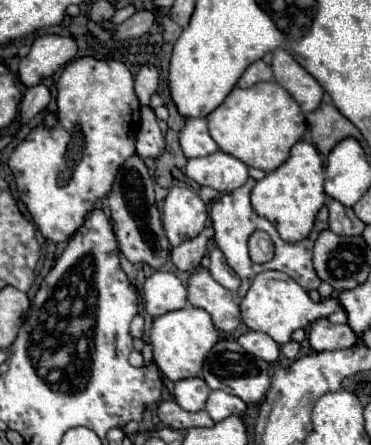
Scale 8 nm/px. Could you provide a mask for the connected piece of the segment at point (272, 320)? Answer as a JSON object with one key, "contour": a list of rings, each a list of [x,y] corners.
{"contour":[[[261,272],[255,276],[251,288],[247,290],[245,298],[239,304],[241,318],[251,330],[259,330],[269,334],[277,344],[287,344],[291,334],[297,328],[307,328],[311,322],[319,318],[327,318],[331,312],[341,310],[341,302],[337,296],[331,296],[323,302],[313,302],[309,294],[287,274],[283,272]]]}

